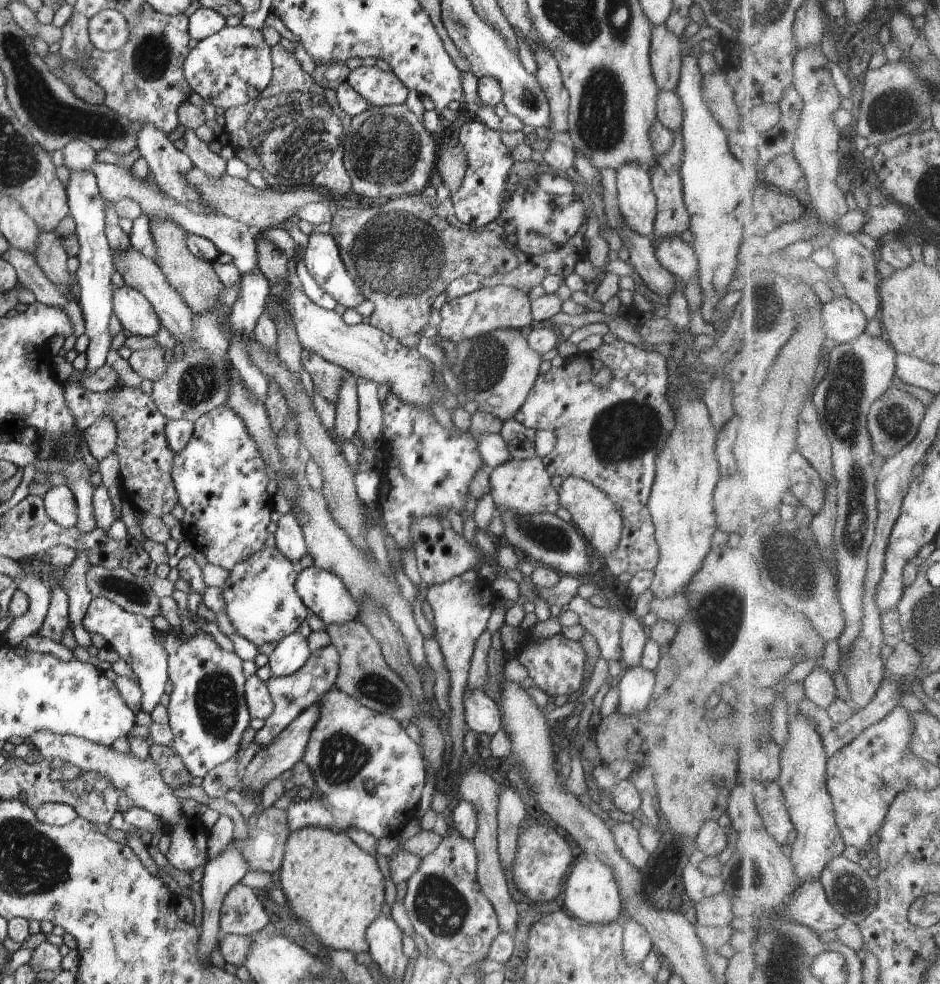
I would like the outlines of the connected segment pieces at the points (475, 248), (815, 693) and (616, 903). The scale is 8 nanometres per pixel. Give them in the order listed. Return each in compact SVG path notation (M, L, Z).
M420 194L390 199L380 208L334 208L330 235L339 247L341 260L361 294L375 305L370 325L394 339L417 335L429 326L431 308L438 295L459 277L475 273L490 277L511 272L519 261L508 242L496 232L476 228L454 228L436 215L434 204L425 204Z
M822 664L815 667L814 672L807 676L804 684L807 697L826 710L829 710L834 702L838 700L839 688L836 679Z
M587 856L576 859L572 866L568 880L566 880L564 896L559 902L562 900L564 900L564 910L567 914L584 923L612 923L622 912L623 903L613 871L603 861Z

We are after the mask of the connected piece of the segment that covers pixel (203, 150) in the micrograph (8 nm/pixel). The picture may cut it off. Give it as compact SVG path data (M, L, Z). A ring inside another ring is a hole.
M187 129L183 139L186 145L183 152L190 158L195 168L202 170L207 176L214 179L227 175L227 161L218 154L214 154L208 143L199 140L194 130Z

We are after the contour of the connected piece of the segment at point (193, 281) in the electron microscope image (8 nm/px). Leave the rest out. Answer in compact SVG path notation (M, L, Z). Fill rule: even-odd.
M157 217L148 218L150 218L151 234L157 249L155 262L162 270L168 283L176 290L176 293L184 300L193 314L201 314L213 308L217 297L225 287L217 279L212 264L209 261L197 258L188 250L185 242L187 233L180 226Z

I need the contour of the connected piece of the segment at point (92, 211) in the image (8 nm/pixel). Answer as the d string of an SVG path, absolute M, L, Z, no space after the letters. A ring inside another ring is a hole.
M70 171L71 178L65 187L69 215L76 223L76 233L79 243L77 255L80 267L75 273L75 278L80 285L79 306L85 321L85 334L90 339L90 345L86 350L88 373L97 372L107 362L108 354L111 352L111 341L113 337L109 332L109 325L113 312L112 274L116 271L113 264L113 251L110 249L105 236L105 200L100 195L96 178L91 171Z

